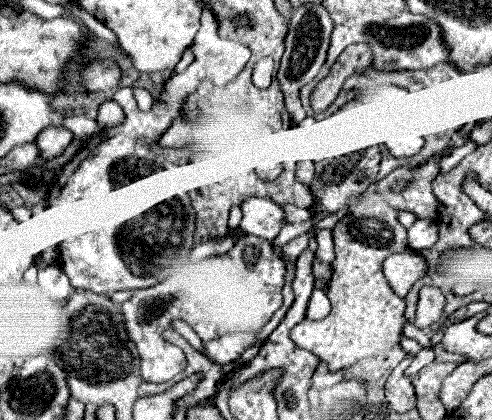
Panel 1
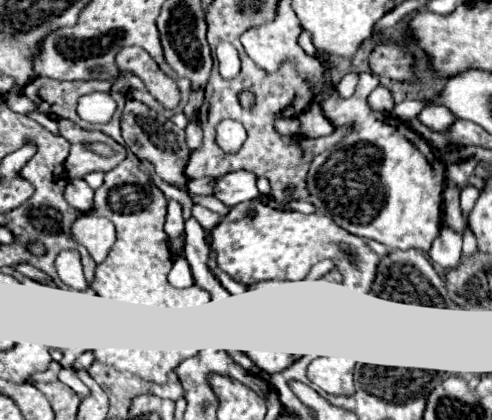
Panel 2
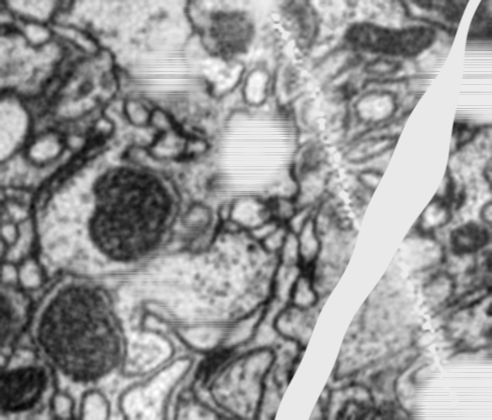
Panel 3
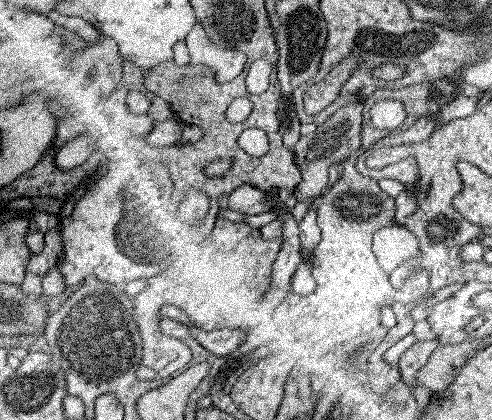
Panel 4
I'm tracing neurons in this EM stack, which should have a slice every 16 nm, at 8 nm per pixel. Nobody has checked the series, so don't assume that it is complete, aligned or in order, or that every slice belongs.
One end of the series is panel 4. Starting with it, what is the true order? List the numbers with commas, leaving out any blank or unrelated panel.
4, 3, 2, 1

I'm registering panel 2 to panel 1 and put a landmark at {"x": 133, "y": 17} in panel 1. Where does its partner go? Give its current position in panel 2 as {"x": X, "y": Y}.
{"x": 357, "y": 3}

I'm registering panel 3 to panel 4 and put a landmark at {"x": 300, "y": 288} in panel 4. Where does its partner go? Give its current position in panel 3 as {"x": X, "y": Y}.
{"x": 300, "y": 300}

